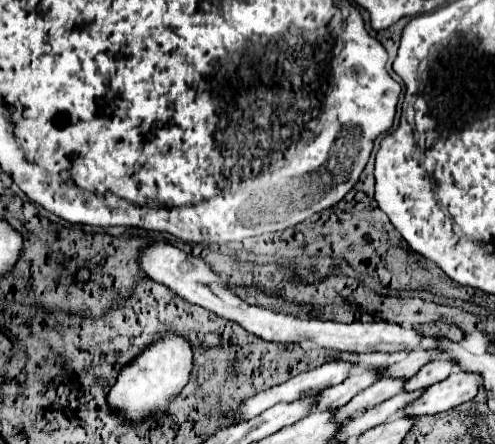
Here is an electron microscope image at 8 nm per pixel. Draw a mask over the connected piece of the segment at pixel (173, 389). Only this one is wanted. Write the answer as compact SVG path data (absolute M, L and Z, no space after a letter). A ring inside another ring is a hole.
M166 331L158 341L148 345L130 365L122 369L116 385L108 395L110 405L128 423L138 423L156 411L166 411L188 383L190 369L192 369L190 343L174 335L172 331Z

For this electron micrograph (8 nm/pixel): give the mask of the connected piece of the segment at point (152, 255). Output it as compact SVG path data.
M154 243L152 247L146 249L146 253L140 257L140 265L144 273L172 289L176 295L182 299L200 305L204 309L210 309L212 313L236 321L248 333L258 335L266 341L278 341L278 343L302 343L302 341L312 341L320 347L334 349L334 351L348 351L348 353L372 353L372 351L412 351L420 347L424 333L416 329L404 329L394 323L386 321L354 321L354 323L336 323L336 321L320 321L320 319L298 319L294 315L284 315L282 311L272 311L264 309L258 305L250 305L244 299L240 299L236 293L232 293L220 277L198 257L186 255L184 251L168 245L168 243Z

